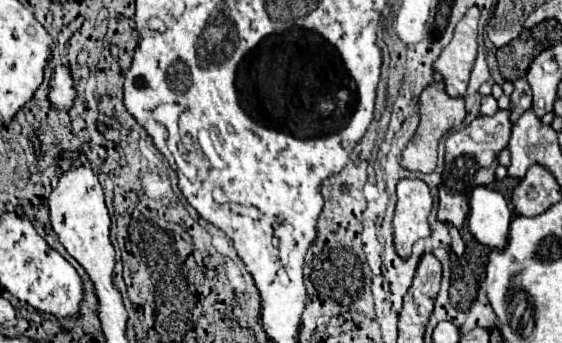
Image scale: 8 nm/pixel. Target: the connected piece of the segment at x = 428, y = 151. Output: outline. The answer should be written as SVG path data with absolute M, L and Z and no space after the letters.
M436 80L434 84L430 84L422 94L420 94L420 100L418 100L418 106L420 106L420 124L418 124L418 130L414 132L414 138L406 144L406 148L402 150L402 166L406 170L412 170L412 172L422 172L422 174L430 174L434 172L436 168L436 148L438 148L438 140L454 126L460 126L464 116L466 116L466 110L464 110L464 100L462 98L450 98L446 92L444 92L444 84L440 80Z

